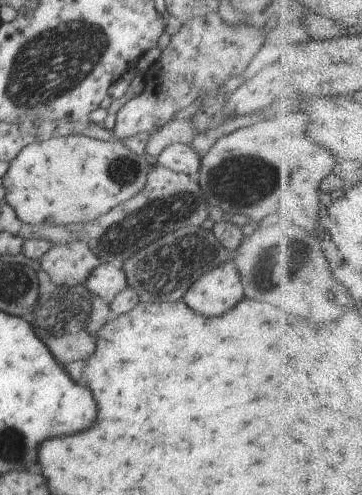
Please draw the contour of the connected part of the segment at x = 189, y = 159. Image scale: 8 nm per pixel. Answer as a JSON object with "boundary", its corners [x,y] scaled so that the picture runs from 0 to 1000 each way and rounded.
{"boundary":[[[478,289],[456,297],[423,325],[483,349],[517,354],[550,347],[555,337],[550,309],[528,293],[511,289]]]}

